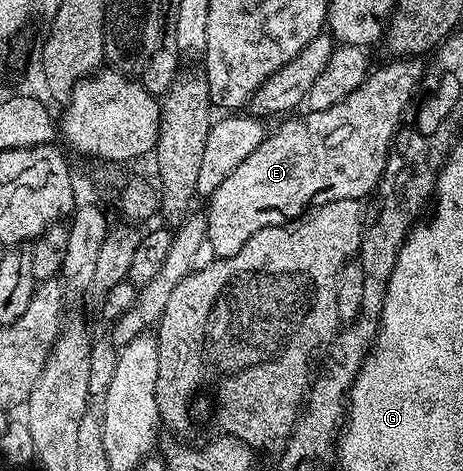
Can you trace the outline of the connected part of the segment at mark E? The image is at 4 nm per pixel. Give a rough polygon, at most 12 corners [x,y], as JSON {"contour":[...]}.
{"contour":[[424,73],[287,117],[204,210],[215,259],[377,191]]}

